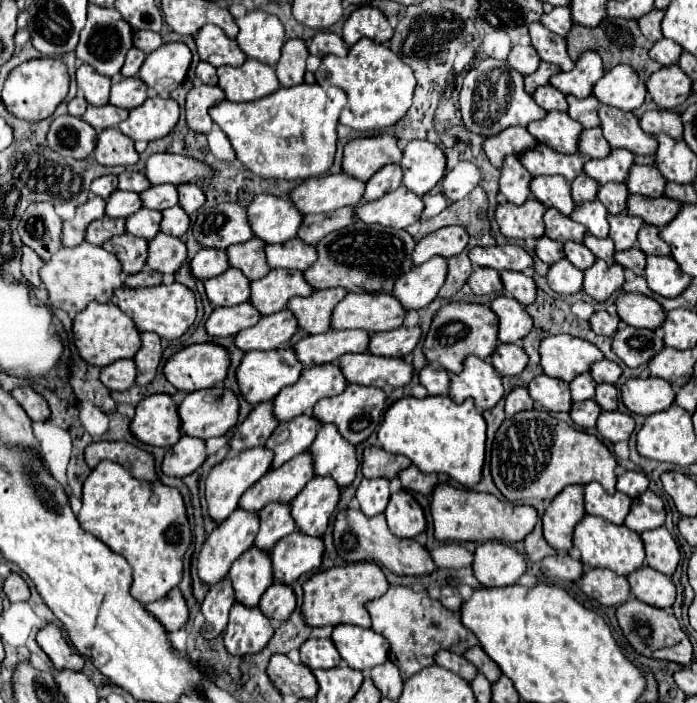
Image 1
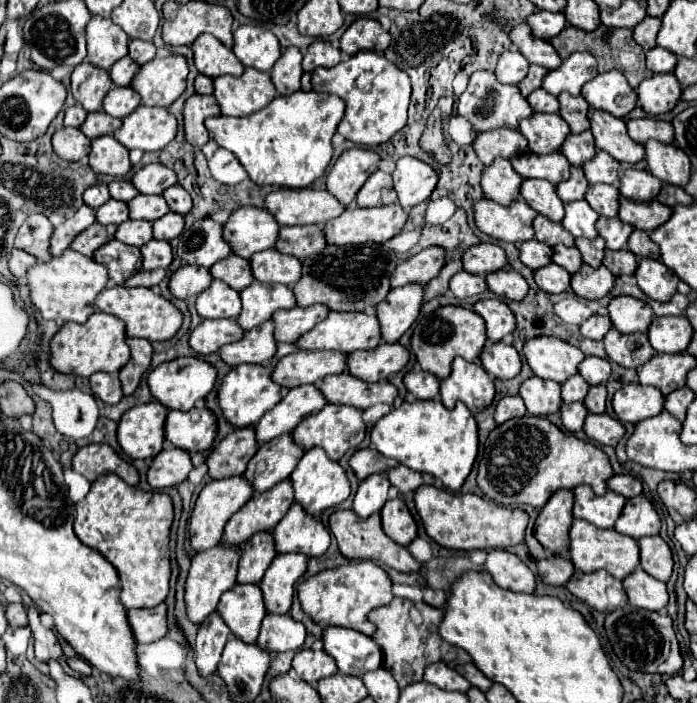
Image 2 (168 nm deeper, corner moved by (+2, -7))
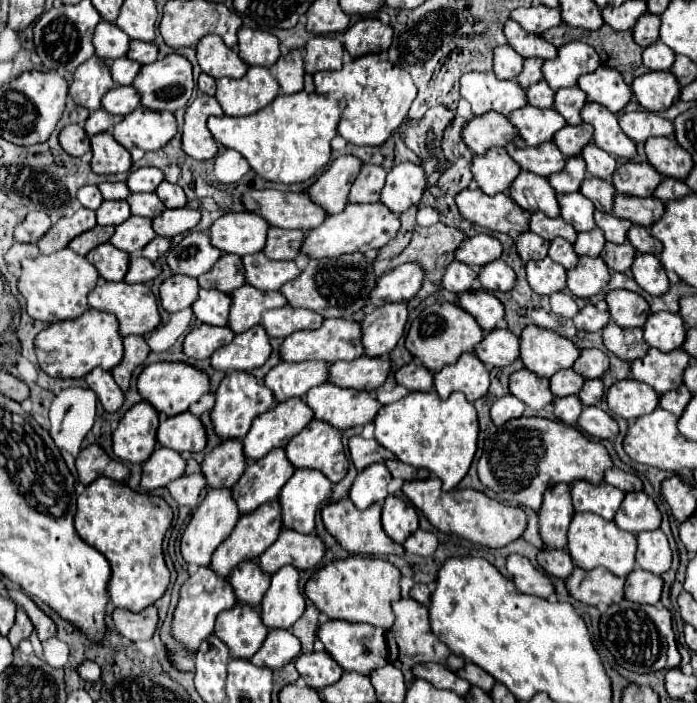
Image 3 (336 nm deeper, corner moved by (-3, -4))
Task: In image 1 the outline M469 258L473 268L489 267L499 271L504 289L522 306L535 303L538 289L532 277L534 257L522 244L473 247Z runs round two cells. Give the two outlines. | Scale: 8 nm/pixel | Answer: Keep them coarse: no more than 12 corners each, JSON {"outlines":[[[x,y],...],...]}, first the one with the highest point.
{"outlines":[[[522,244],[477,246],[475,267],[533,273],[534,257]],[[504,270],[504,289],[524,307],[535,303],[532,273]]]}

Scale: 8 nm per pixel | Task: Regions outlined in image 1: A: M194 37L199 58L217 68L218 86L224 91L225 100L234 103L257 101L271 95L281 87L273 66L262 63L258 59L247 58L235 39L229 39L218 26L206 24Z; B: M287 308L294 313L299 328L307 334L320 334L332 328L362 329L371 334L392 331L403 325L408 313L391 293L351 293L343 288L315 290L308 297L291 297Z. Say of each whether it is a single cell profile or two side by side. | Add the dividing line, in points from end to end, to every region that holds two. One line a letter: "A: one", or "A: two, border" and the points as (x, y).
A: two, border (246, 57), (238, 66), (223, 64), (217, 68)
B: two, border (349, 292), (333, 308), (331, 315), (331, 325), (333, 327)

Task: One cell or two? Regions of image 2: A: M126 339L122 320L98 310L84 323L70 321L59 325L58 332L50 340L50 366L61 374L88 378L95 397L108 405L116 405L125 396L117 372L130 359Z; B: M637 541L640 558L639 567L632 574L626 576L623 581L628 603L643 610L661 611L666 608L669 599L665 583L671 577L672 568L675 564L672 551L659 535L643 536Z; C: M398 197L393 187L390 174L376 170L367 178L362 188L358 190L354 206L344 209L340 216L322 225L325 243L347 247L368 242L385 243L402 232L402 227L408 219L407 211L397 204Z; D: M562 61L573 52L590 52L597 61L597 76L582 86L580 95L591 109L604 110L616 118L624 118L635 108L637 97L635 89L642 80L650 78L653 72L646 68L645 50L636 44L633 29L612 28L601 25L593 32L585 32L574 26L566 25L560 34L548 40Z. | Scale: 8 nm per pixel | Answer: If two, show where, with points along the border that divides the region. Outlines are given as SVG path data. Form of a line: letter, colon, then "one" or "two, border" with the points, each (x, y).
A: two, border (116, 373), (100, 370), (95, 371), (88, 378)
B: two, border (639, 567), (658, 580), (665, 582)
C: two, border (396, 203), (365, 207), (354, 206)
D: two, border (599, 73), (617, 69), (634, 89)

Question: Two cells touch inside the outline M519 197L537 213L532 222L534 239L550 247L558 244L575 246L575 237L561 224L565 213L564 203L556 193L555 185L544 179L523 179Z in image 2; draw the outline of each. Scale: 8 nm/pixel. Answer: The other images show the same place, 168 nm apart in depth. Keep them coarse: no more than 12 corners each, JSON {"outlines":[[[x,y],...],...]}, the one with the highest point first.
{"outlines":[[[523,179],[519,197],[561,223],[564,203],[544,179]],[[537,214],[534,239],[554,247],[575,246],[561,223]]]}

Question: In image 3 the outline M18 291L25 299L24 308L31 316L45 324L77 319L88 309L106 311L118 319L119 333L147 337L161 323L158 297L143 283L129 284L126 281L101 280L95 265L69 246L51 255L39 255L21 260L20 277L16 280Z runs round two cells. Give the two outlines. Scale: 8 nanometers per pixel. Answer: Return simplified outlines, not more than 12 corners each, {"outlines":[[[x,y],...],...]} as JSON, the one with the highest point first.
{"outlines":[[[69,246],[21,260],[26,313],[45,324],[90,309],[101,278]],[[101,280],[92,309],[112,313],[119,333],[147,337],[161,323],[143,283]]]}

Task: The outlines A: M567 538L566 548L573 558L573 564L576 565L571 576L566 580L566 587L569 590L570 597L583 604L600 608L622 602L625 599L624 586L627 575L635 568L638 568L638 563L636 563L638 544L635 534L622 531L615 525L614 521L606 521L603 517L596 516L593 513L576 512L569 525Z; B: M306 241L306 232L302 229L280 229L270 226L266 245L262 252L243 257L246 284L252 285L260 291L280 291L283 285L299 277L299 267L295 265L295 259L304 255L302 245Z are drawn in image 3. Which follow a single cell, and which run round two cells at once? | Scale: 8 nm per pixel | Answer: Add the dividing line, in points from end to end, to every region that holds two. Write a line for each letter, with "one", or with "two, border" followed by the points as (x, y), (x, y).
A: two, border (575, 566), (586, 569), (602, 566), (625, 578)
B: two, border (262, 251), (268, 258), (293, 260)

